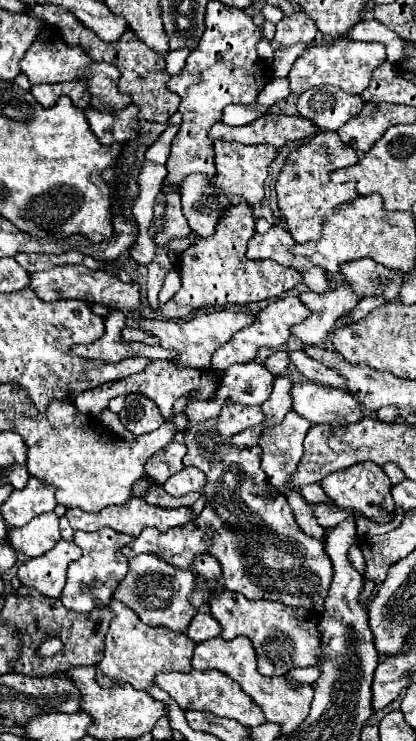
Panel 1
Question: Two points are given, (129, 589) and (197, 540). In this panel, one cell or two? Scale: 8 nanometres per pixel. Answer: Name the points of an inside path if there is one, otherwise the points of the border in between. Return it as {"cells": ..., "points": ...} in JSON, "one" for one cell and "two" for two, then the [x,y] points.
{"cells":"two","points":[[128,559],[148,553],[156,555],[156,558],[162,559],[165,563],[177,569],[192,570]]}

